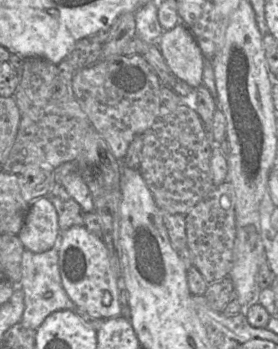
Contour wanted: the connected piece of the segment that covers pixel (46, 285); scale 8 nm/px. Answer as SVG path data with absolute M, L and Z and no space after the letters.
M60 232L54 246L48 251L34 253L25 249L22 254L22 277L18 286L24 293L24 312L20 323L35 331L46 317L55 311L70 310L76 313L76 306L65 292L59 272L59 248L62 235L63 232Z

